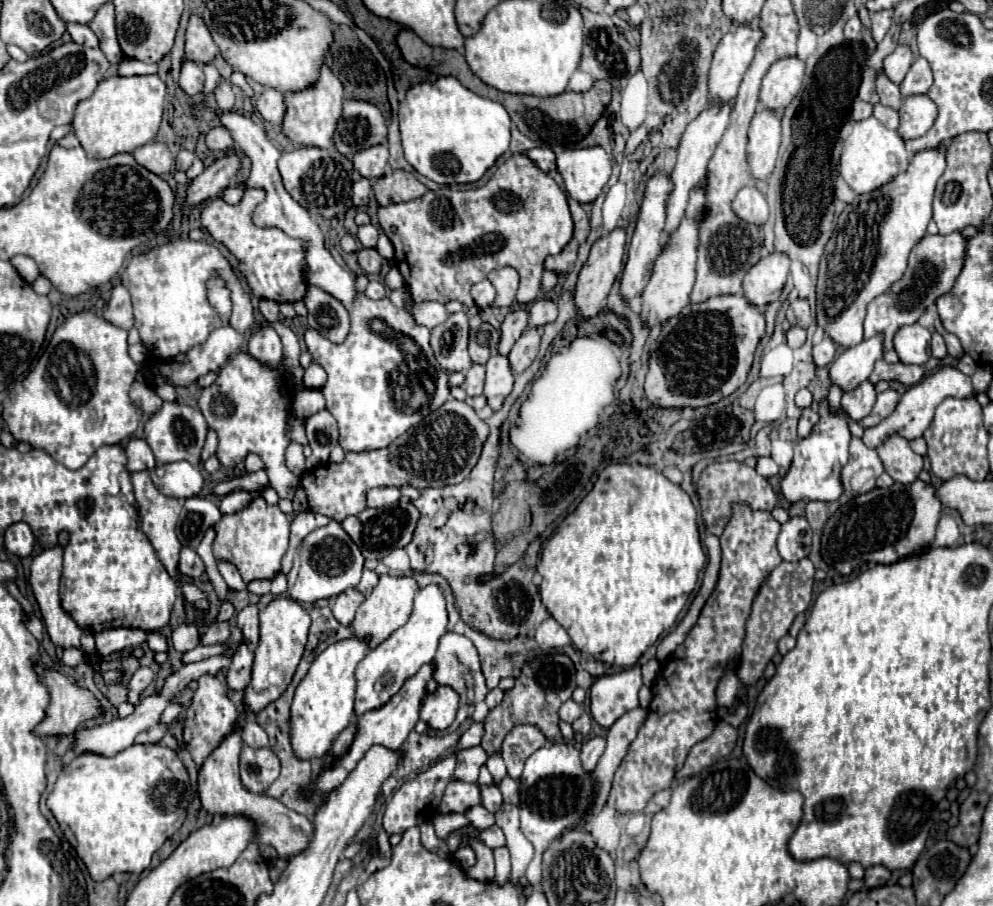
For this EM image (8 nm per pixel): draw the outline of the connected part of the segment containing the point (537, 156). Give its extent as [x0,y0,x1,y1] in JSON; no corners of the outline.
[526,147,556,171]

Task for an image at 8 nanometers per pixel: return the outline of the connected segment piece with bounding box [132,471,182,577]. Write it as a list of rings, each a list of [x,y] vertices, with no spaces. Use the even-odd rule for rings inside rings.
[[[140,471],[140,473],[132,473],[132,485],[134,485],[134,493],[136,493],[136,503],[138,503],[138,513],[140,513],[140,525],[142,531],[146,533],[146,537],[150,539],[152,547],[156,549],[160,561],[164,563],[166,571],[174,577],[178,573],[176,565],[178,565],[178,553],[182,549],[178,537],[176,537],[176,521],[180,515],[180,501],[172,499],[172,497],[164,497],[152,483],[150,473],[148,471]]]

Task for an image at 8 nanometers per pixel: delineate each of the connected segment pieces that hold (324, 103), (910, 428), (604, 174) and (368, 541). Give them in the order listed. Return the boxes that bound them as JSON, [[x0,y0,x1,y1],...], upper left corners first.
[[282,65,342,149],[862,367,976,449],[558,145,612,203],[342,501,418,559]]

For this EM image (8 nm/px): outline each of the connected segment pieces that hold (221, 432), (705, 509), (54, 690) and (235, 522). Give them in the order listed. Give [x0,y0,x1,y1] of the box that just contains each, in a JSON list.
[[198,353,298,499],[698,461,780,535],[36,667,102,735],[214,497,290,585]]

